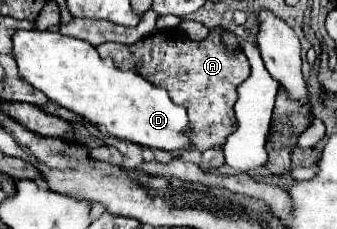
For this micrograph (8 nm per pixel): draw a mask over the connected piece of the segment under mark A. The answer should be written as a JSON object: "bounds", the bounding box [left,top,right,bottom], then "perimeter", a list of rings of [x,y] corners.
{"bounds":[96,28,250,158],"perimeter":[[[174,28],[174,30],[158,30],[158,32],[138,40],[134,44],[102,44],[102,46],[96,46],[96,50],[102,58],[112,58],[114,64],[120,70],[134,70],[136,74],[140,74],[142,78],[146,78],[154,86],[166,88],[168,94],[172,96],[172,100],[176,104],[182,104],[188,110],[190,126],[186,128],[186,134],[190,134],[190,148],[170,152],[176,158],[180,158],[188,150],[204,152],[208,148],[222,148],[224,136],[230,134],[230,130],[234,130],[236,88],[238,88],[238,84],[242,84],[250,76],[250,66],[248,66],[248,60],[242,54],[240,48],[236,48],[236,50],[226,48],[226,44],[222,42],[222,32],[224,32],[224,28],[212,28],[210,34],[204,40],[196,42],[196,40],[190,40],[182,30]]]}

